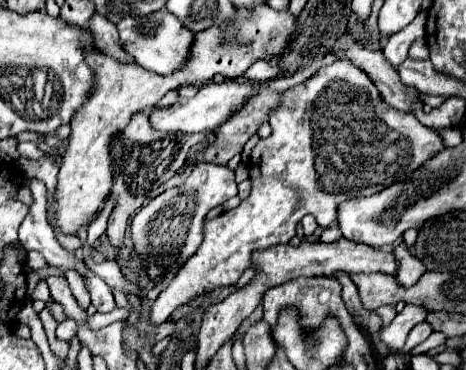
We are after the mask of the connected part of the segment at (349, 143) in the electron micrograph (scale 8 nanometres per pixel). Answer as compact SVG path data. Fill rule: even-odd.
M338 59L336 63L322 67L306 83L284 91L282 107L270 115L270 127L272 133L266 139L260 139L252 149L252 193L236 209L224 211L212 221L204 221L204 241L200 243L198 251L188 259L188 263L180 267L168 289L164 289L152 303L152 323L164 323L176 307L186 305L196 295L236 283L238 277L250 267L250 253L254 249L288 243L296 235L296 225L304 215L314 215L322 229L336 225L340 203L354 197L380 193L392 183L406 179L408 175L412 175L412 171L422 167L424 161L446 149L438 131L418 123L414 115L388 107L384 99L380 99L380 91L376 89L372 79L368 79L368 75L364 75L364 71L360 71L358 67L352 67L348 59Z

